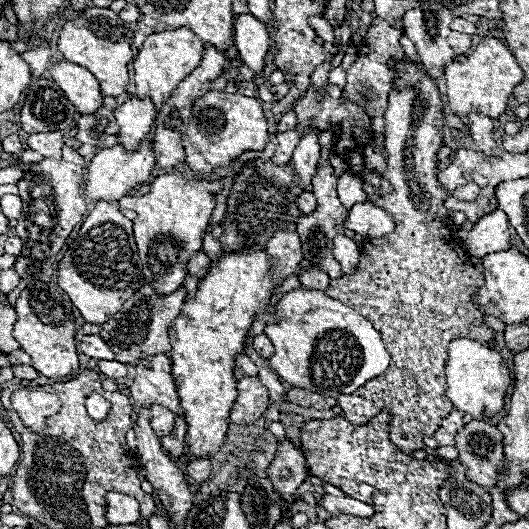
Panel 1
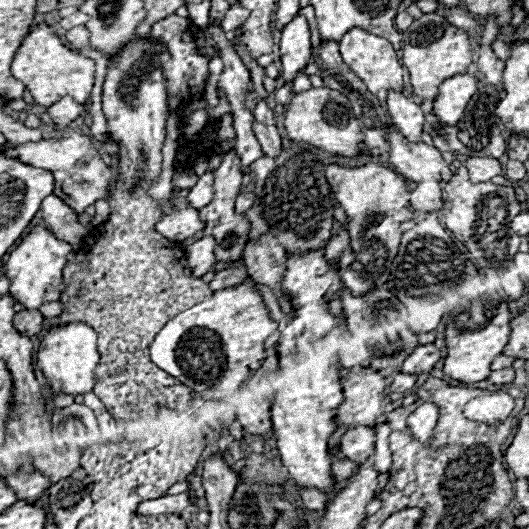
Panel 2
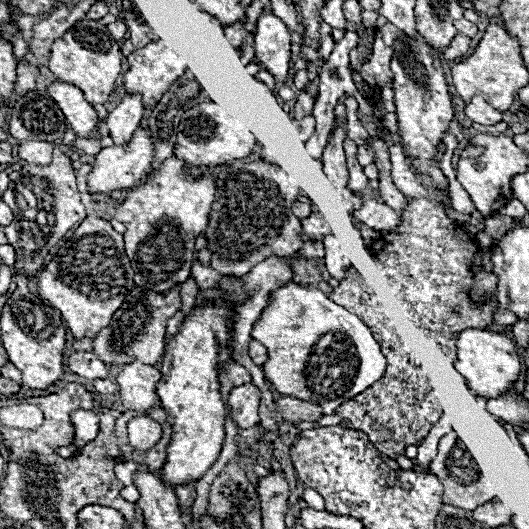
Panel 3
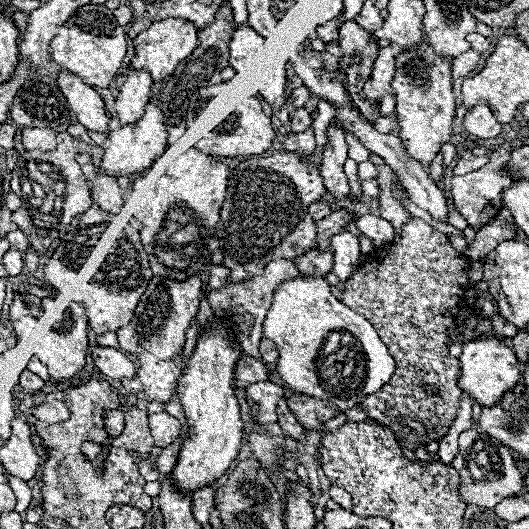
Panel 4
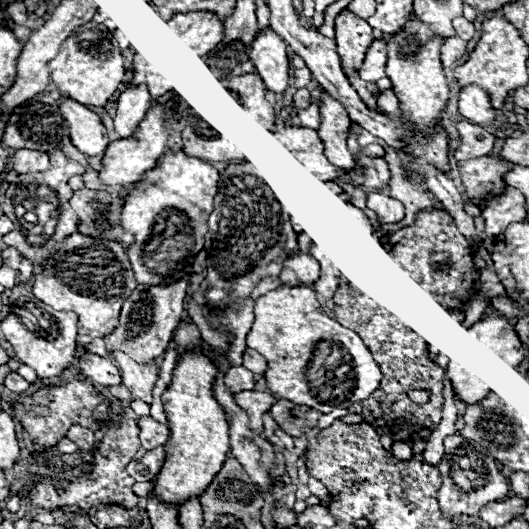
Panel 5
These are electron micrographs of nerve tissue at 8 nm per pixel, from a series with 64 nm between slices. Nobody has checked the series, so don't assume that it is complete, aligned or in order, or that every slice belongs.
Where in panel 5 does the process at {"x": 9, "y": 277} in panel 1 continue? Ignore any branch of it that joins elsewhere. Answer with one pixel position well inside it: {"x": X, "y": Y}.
{"x": 6, "y": 276}

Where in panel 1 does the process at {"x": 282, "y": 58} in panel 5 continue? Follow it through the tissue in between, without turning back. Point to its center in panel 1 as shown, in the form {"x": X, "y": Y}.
{"x": 251, "y": 37}

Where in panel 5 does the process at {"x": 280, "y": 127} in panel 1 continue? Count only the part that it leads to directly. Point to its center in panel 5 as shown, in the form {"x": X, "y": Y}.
{"x": 301, "y": 99}

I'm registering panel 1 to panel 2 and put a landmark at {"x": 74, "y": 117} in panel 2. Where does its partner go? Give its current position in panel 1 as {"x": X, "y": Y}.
{"x": 469, "y": 127}

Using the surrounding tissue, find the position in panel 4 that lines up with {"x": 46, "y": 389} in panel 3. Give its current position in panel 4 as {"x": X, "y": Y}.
{"x": 71, "y": 383}

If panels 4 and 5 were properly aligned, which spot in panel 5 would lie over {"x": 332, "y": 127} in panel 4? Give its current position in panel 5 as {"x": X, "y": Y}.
{"x": 332, "y": 107}

